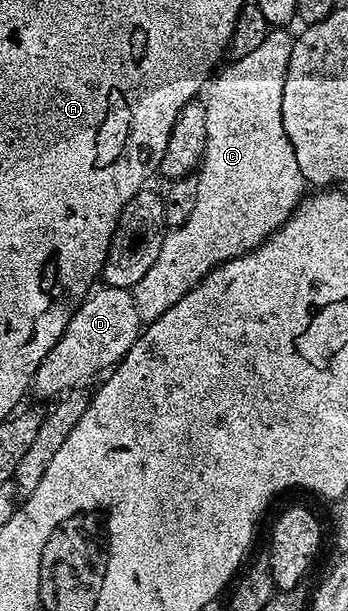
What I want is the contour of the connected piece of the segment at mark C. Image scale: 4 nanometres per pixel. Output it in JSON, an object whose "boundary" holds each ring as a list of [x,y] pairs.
{"boundary":[[[269,29],[260,46],[256,46],[256,50],[244,54],[244,58],[239,60],[230,60],[207,83],[204,89],[204,103],[208,114],[208,138],[206,153],[203,154],[201,165],[196,172],[196,206],[192,206],[188,222],[165,233],[156,262],[149,267],[144,278],[133,286],[136,310],[139,311],[142,322],[160,318],[164,310],[180,302],[180,298],[184,298],[188,290],[198,285],[219,264],[232,259],[233,256],[242,256],[253,248],[258,248],[266,237],[281,228],[283,222],[298,209],[308,185],[300,174],[296,150],[292,150],[292,142],[288,142],[288,134],[284,134],[282,117],[284,82],[293,45],[291,32]]]}

